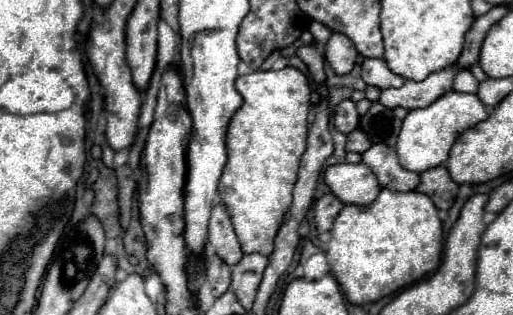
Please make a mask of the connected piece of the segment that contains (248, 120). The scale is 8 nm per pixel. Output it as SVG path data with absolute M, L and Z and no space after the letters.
M285 67L281 71L253 71L249 75L237 77L235 87L241 93L245 103L233 115L227 129L227 139L225 139L227 165L219 179L219 195L231 215L243 253L263 253L265 257L269 257L273 249L275 233L279 231L279 225L291 205L291 193L297 181L299 161L301 161L301 155L305 153L311 89L309 89L307 77L293 67Z

